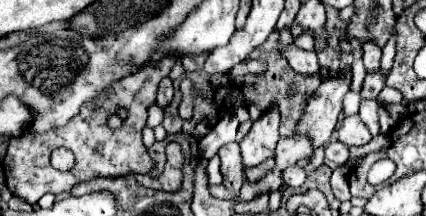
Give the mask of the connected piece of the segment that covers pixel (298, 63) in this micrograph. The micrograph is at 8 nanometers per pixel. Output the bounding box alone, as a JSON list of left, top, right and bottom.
[280,44,320,76]

